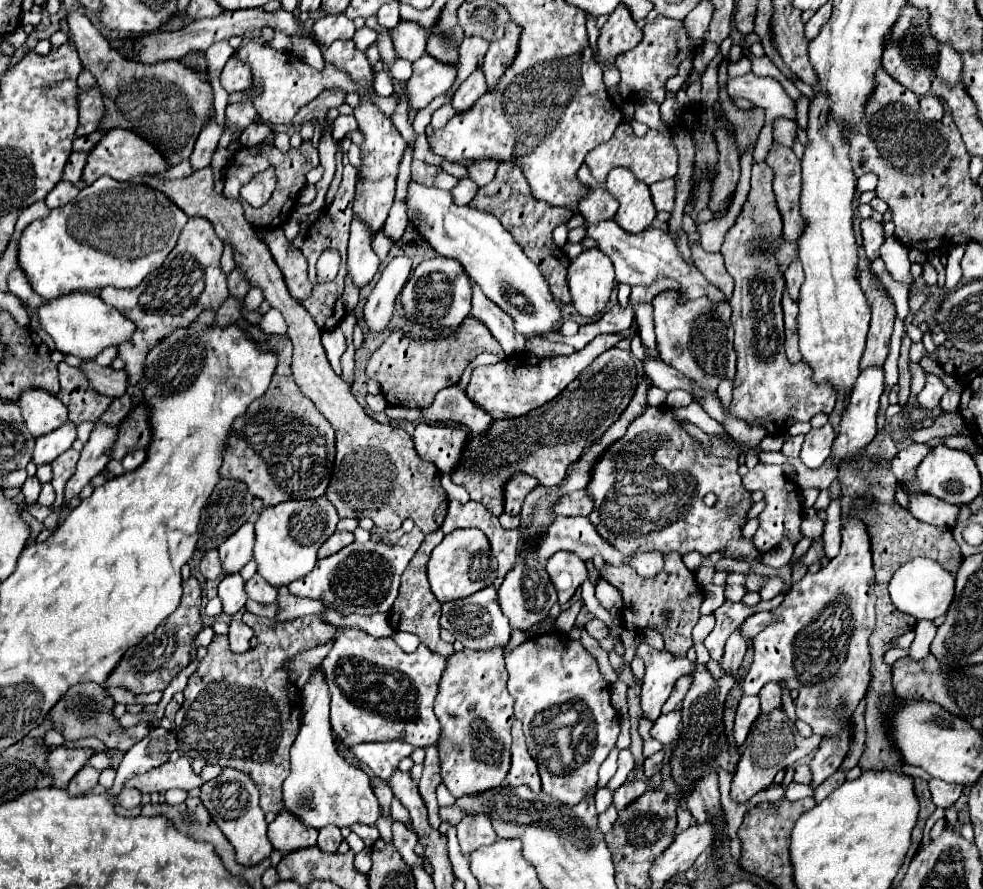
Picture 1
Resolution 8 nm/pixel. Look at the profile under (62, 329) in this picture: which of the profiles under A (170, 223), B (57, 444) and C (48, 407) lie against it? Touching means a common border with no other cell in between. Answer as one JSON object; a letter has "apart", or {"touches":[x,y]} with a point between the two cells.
{"A":{"touches":[72,292]},"B":"apart","C":"apart"}

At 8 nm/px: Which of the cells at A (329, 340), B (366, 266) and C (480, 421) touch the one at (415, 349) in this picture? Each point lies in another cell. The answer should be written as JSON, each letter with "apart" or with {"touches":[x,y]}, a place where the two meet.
{"A":"apart","B":"apart","C":{"touches":[423,407]}}

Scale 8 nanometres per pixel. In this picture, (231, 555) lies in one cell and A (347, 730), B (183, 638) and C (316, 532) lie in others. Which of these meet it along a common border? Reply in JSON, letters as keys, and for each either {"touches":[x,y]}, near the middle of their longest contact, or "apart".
{"A":"apart","B":"apart","C":{"touches":[254,538]}}

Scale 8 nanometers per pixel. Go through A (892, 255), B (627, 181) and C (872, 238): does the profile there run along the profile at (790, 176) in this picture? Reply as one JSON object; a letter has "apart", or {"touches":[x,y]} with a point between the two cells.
{"A":"apart","B":"apart","C":"apart"}

